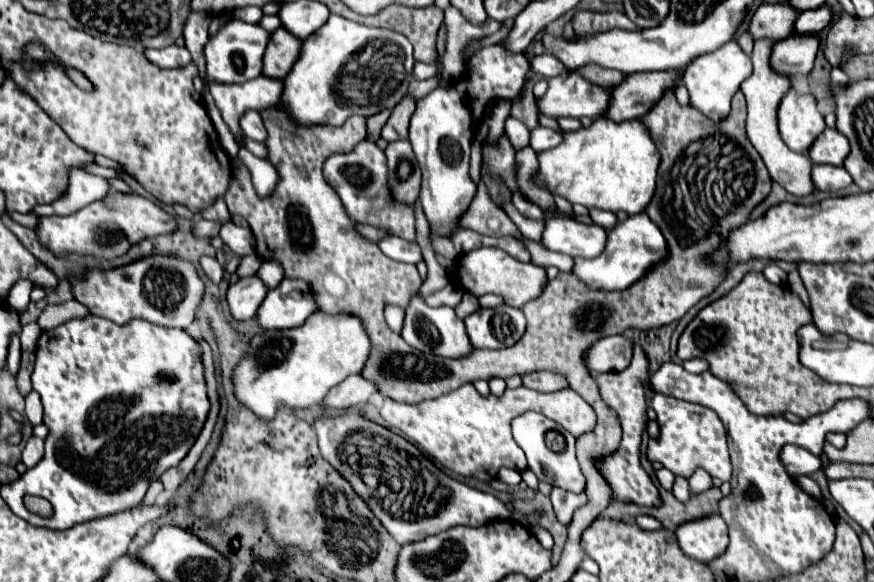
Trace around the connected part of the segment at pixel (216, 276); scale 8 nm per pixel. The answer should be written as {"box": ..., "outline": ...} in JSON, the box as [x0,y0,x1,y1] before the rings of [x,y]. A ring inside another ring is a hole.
{"box":[200,256,224,284],"outline":[[[202,256],[200,258],[200,265],[204,272],[206,272],[206,274],[216,282],[216,284],[222,282],[222,278],[224,278],[224,268],[218,264],[215,257]]]}

